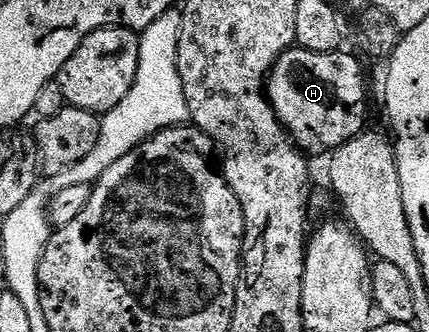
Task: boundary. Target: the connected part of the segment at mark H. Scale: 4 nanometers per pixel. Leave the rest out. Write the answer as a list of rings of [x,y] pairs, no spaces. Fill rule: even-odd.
[[[293,47],[276,60],[276,65],[268,74],[268,101],[276,112],[276,118],[284,124],[284,129],[305,154],[331,154],[347,141],[352,141],[365,132],[364,120],[368,117],[368,81],[364,78],[364,69],[360,66],[359,59],[344,52],[323,53]]]

